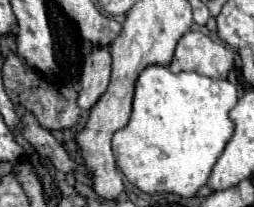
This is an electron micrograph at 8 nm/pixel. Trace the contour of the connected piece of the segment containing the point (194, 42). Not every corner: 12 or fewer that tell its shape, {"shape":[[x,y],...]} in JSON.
{"shape":[[199,31],[179,39],[169,71],[225,79],[235,51]]}

